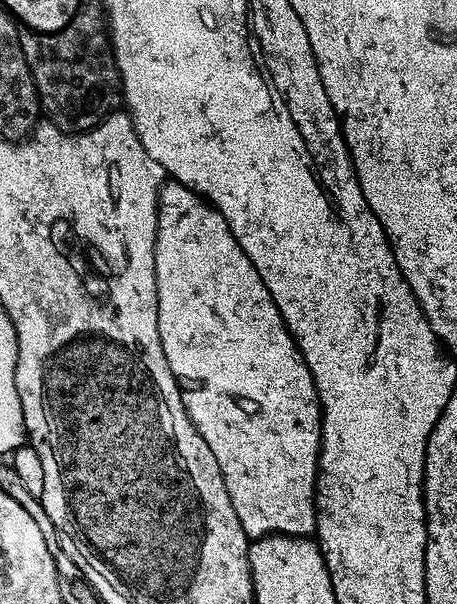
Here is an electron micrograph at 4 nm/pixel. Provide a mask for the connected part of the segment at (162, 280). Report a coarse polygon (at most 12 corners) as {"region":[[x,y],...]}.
{"region":[[172,179],[164,358],[248,538],[309,537],[322,406],[226,219]]}

